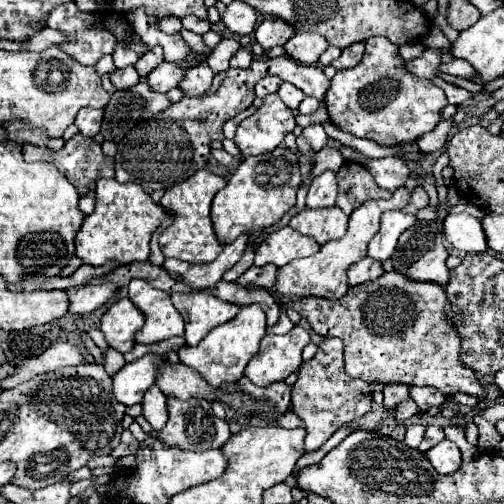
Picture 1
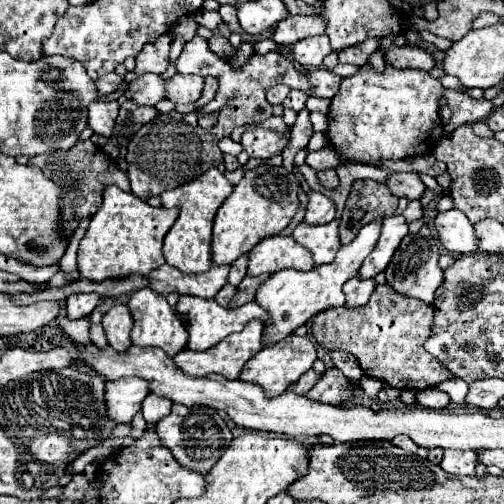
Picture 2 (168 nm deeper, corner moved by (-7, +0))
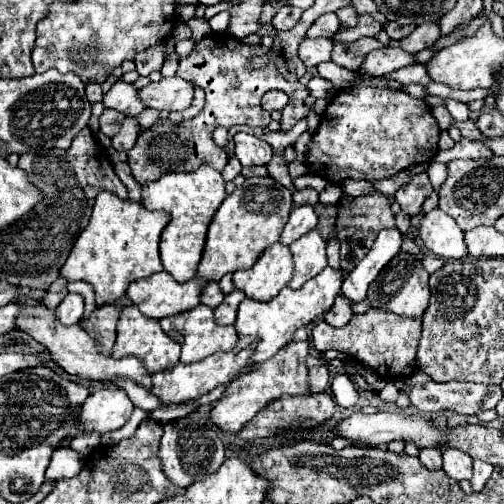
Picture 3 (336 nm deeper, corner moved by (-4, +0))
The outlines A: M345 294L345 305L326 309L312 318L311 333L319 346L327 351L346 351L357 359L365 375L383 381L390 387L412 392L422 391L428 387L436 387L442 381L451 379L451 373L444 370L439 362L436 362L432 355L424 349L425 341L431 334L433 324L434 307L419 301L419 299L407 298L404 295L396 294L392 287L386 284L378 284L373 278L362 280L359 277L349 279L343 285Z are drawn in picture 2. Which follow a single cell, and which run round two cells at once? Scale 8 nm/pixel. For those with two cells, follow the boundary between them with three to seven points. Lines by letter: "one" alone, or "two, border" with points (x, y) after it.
A: two, border (376, 285), (365, 304), (352, 308), (344, 306)

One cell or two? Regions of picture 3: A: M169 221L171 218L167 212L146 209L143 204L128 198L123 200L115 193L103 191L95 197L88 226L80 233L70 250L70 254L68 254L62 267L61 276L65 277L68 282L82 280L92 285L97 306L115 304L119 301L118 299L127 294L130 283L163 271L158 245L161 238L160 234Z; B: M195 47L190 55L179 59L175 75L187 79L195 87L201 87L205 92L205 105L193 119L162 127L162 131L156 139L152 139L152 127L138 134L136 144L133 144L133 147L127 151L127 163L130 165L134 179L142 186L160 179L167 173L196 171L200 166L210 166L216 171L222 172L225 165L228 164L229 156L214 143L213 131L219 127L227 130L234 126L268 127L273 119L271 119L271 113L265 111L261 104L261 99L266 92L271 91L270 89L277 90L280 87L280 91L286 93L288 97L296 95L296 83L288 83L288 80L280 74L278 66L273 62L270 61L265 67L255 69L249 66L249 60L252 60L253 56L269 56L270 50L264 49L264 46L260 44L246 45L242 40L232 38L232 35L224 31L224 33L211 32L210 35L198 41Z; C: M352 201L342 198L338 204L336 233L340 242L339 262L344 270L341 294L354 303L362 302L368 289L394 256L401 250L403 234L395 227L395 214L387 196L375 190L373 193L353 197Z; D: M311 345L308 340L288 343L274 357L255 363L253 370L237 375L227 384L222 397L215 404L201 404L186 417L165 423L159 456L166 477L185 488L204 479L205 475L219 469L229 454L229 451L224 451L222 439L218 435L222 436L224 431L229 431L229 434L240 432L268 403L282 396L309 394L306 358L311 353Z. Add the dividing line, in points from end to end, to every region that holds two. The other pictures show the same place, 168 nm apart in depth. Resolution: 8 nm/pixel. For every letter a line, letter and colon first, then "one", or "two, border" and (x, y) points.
A: one
B: one
C: two, border (394, 227), (383, 228), (375, 236), (371, 247), (355, 267), (345, 274)
D: two, border (213, 404), (209, 417), (220, 433)

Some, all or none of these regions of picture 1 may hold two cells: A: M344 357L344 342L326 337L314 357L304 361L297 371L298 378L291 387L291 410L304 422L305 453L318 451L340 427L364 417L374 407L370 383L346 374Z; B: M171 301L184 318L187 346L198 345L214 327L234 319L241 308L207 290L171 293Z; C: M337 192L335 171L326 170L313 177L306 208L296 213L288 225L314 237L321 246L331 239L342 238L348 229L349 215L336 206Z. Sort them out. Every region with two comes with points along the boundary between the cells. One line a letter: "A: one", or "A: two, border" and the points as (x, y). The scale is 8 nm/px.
A: one
B: one
C: two, border (335, 204), (321, 207), (306, 206)

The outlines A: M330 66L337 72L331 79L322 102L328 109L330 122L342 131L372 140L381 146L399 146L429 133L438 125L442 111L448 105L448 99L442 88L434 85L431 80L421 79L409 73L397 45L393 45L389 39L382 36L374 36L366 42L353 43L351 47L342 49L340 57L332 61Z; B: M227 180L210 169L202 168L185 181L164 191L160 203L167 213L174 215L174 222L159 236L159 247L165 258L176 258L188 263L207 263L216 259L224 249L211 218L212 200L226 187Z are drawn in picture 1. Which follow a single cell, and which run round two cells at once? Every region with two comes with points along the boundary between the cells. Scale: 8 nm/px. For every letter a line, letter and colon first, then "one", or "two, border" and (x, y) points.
A: two, border (365, 42), (359, 61), (354, 66), (337, 71)
B: one

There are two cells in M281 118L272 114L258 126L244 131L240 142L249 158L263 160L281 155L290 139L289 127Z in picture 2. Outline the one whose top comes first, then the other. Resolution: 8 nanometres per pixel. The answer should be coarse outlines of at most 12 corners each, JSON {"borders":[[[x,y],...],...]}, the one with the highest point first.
{"borders":[[[272,116],[258,124],[262,129],[289,135],[282,117]],[[252,126],[240,142],[249,158],[281,155],[289,135]]]}

